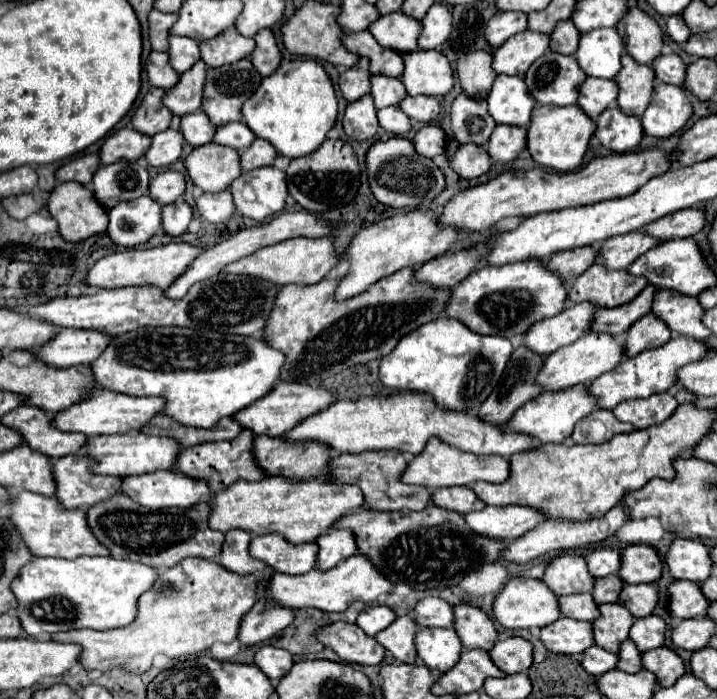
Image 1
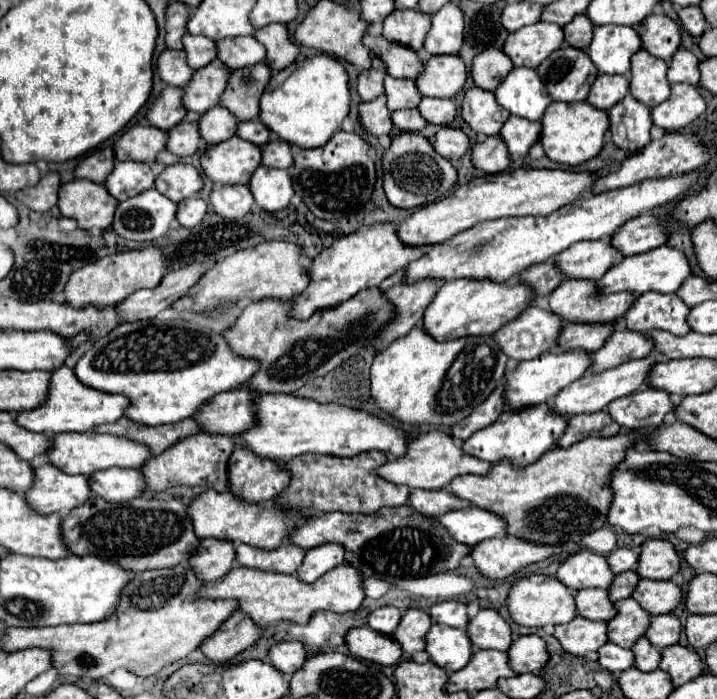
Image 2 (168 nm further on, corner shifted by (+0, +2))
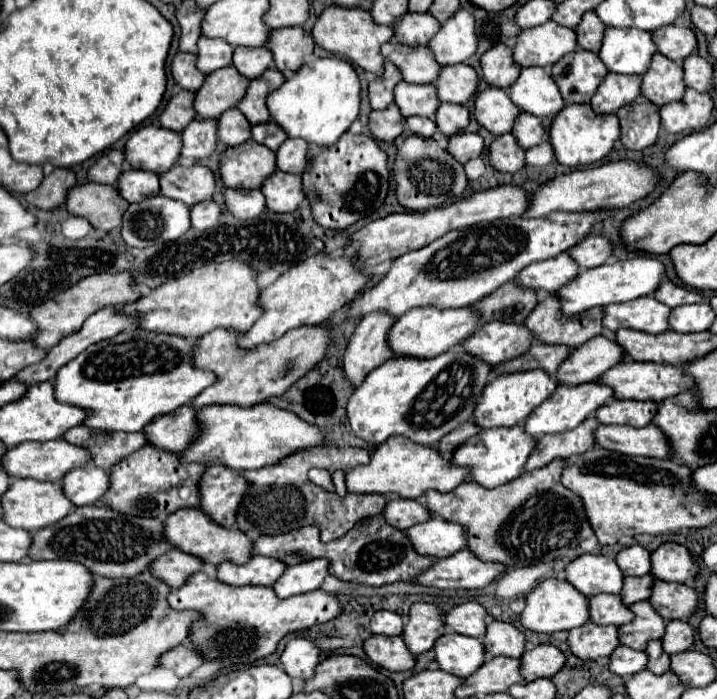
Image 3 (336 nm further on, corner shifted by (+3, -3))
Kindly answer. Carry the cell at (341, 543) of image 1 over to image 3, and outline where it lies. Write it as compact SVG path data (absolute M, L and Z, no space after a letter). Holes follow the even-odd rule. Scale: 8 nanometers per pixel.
M324 558L312 562L300 562L296 566L290 566L280 576L280 580L274 584L274 590L280 598L312 592L320 588L326 576L328 576L328 562L324 562Z

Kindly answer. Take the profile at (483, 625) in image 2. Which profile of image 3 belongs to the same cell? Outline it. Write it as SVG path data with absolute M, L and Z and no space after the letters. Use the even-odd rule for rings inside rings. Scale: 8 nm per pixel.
M492 620L486 626L486 634L482 638L482 646L490 656L512 656L520 658L524 652L526 638L520 630L516 630L508 622Z

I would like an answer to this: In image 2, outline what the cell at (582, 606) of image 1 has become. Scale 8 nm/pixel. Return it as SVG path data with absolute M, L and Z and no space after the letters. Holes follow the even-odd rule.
M581 589L575 595L577 613L591 621L611 621L617 615L609 599L609 591L605 589Z

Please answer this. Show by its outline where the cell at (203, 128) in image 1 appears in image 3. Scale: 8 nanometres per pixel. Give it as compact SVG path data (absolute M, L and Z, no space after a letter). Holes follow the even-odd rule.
M238 108L226 110L218 120L218 142L226 146L238 146L250 138L250 124L246 118L240 114Z

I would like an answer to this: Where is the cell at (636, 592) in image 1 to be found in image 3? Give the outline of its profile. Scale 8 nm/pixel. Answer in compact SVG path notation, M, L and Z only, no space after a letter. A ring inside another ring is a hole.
M656 580L648 602L652 602L654 610L664 620L688 620L688 616L696 610L698 594L684 584Z

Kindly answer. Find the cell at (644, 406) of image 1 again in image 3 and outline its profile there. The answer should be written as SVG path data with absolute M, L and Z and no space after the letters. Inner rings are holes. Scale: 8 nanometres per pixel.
M610 400L598 412L596 418L602 424L626 424L634 428L648 426L658 410L658 404L652 400L638 402L638 400Z

